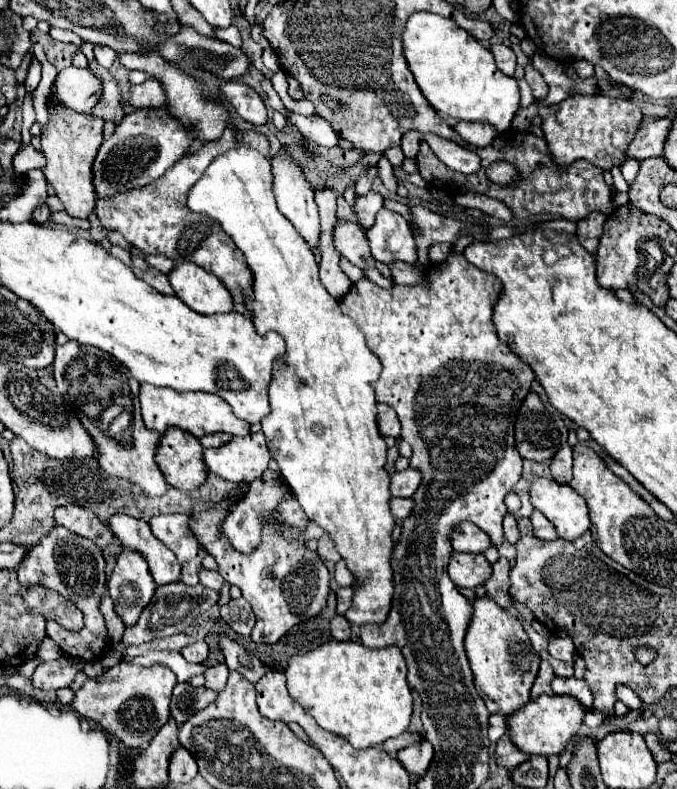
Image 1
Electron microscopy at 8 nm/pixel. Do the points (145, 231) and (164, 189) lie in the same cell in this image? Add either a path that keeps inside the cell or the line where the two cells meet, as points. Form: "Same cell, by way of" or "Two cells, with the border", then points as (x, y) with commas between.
Same cell, by way of (142, 225), (157, 217)

